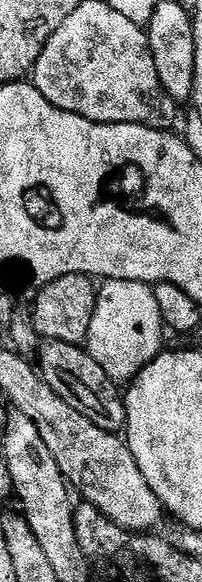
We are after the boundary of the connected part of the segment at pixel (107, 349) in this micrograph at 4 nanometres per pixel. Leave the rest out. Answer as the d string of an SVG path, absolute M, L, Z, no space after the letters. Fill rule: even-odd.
M109 279L99 284L94 321L90 321L90 333L86 340L86 349L92 354L94 361L98 361L98 365L102 365L102 369L106 369L108 376L118 385L131 383L140 368L149 363L151 359L155 359L165 346L166 328L162 321L162 313L158 313L156 308L158 300L151 294L146 299L148 312L145 315L140 315L136 307L124 307L120 315L116 315L116 306L131 291L147 296L150 287L147 283L125 279Z

